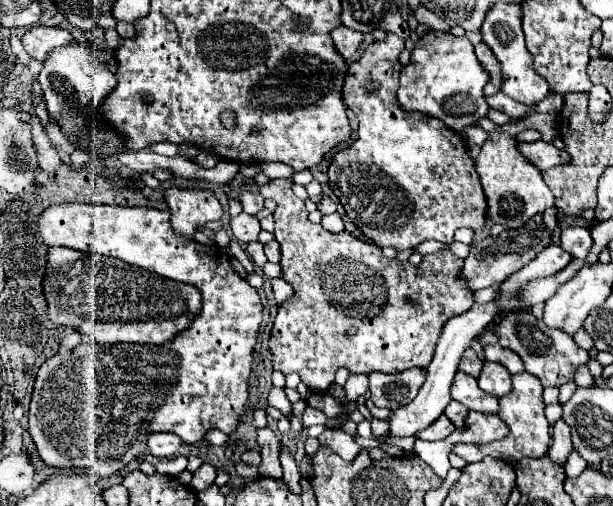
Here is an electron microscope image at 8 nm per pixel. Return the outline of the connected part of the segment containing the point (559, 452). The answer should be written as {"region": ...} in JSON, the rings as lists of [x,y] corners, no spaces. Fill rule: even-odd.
{"region":[[[559,419],[553,425],[553,445],[549,449],[549,457],[553,461],[557,461],[557,463],[565,463],[571,449],[573,449],[573,445],[571,445],[571,429],[563,419]]]}

